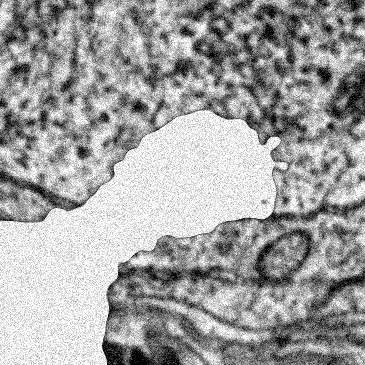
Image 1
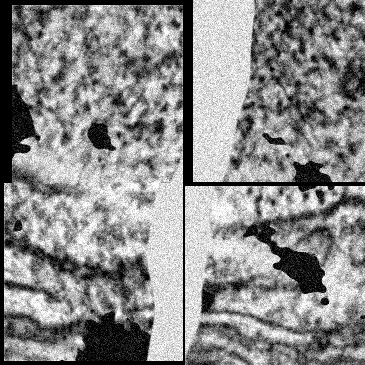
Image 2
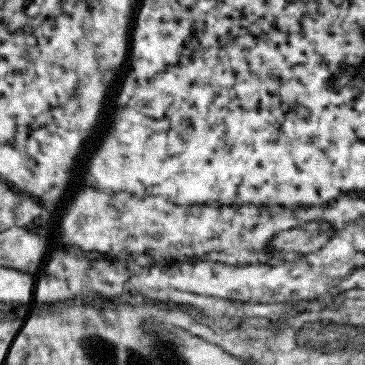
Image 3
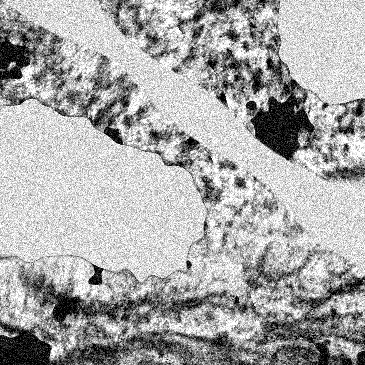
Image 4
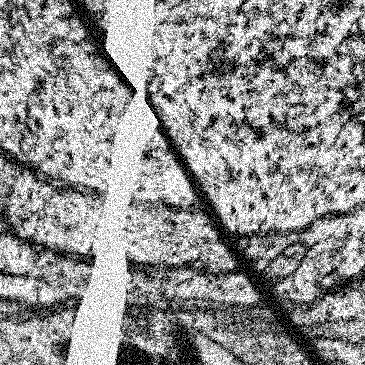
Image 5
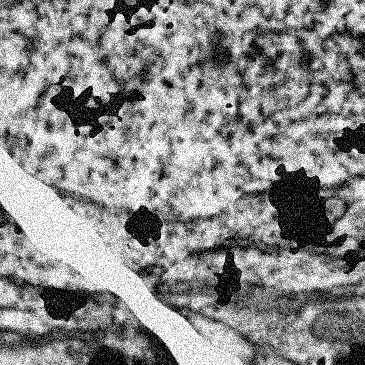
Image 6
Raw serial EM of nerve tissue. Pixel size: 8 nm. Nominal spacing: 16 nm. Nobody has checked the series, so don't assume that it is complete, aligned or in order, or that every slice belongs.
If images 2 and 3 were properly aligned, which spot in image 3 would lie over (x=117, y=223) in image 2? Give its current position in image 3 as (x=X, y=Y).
(x=131, y=223)

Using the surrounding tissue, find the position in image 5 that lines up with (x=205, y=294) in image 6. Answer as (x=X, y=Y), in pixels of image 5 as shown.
(x=208, y=314)

